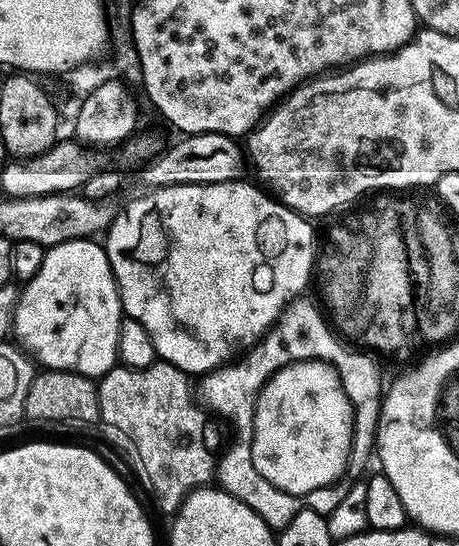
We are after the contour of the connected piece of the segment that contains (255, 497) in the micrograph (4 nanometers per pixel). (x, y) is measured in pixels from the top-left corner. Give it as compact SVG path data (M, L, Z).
M295 302L284 306L272 327L240 359L236 362L222 363L220 367L215 367L200 377L201 396L205 399L206 404L204 407L210 413L212 413L211 411L218 412L223 419L230 420L234 430L237 431L233 436L233 441L229 444L229 449L216 461L216 483L224 491L239 498L239 502L251 506L251 510L255 510L255 514L259 514L259 518L263 518L267 527L274 530L287 527L291 518L295 518L295 514L303 507L302 501L298 497L285 493L273 486L271 482L265 481L263 475L257 473L252 464L254 403L257 401L258 393L263 385L278 369L300 360L330 362L341 377L347 398L353 403L353 443L350 446L348 471L350 473L363 471L369 456L371 460L374 455L383 399L380 394L381 369L378 361L376 363L372 360L372 358L374 359L372 355L361 350L348 352L344 346L346 347L335 335L330 321L326 319L318 305L311 302Z

